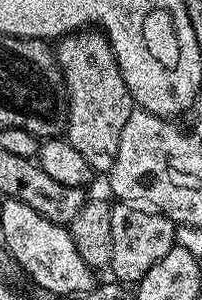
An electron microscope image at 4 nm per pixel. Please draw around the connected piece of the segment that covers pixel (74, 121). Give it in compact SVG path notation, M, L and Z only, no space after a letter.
M98 30L72 32L57 41L56 55L68 97L65 139L80 150L95 173L109 174L116 162L116 150L120 150L120 130L136 107L110 43Z

